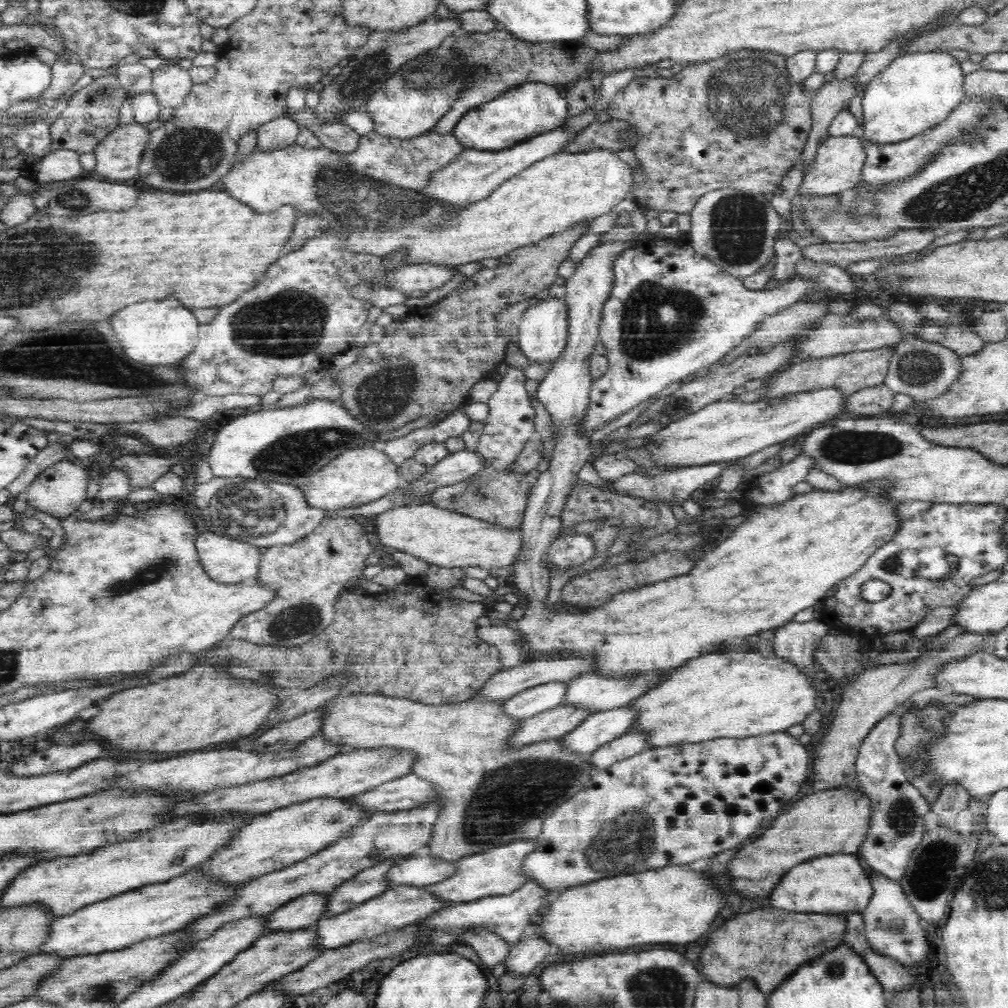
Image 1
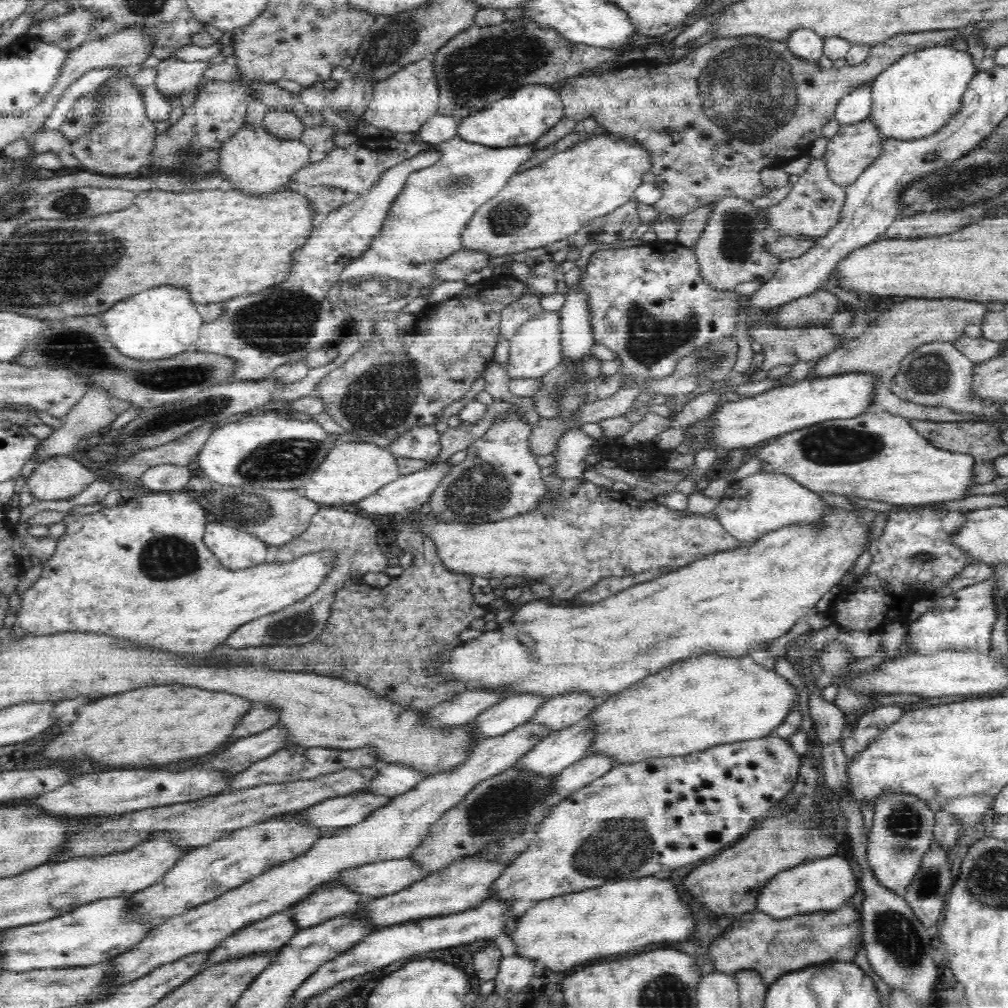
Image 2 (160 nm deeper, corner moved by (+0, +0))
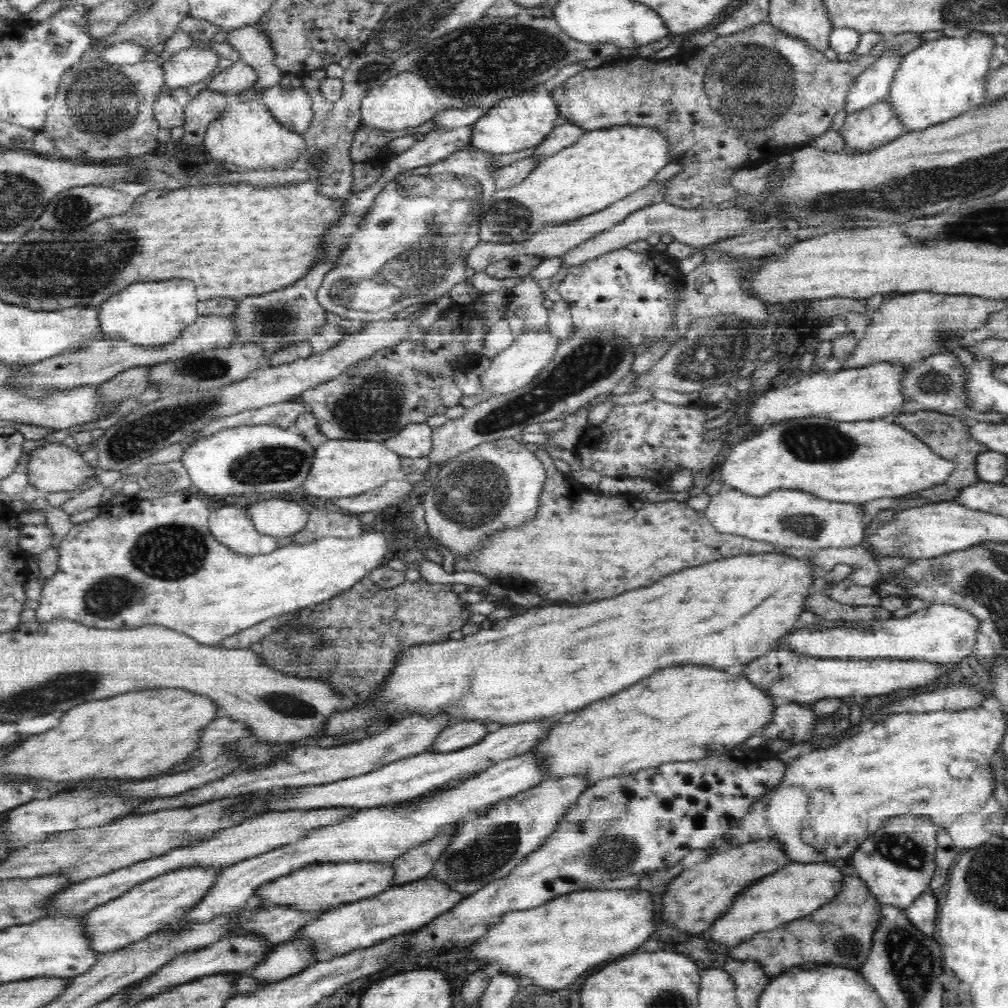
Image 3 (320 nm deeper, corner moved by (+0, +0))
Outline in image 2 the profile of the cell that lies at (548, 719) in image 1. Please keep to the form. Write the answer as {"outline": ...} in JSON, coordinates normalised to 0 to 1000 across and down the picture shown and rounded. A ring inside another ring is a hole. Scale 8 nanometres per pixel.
{"outline":[[[519,717],[496,730],[476,734],[469,740],[469,747],[464,755],[446,763],[445,766],[424,770],[407,786],[391,791],[359,815],[336,821],[323,830],[319,829],[313,837],[290,854],[280,856],[244,874],[213,893],[164,912],[161,917],[155,918],[147,929],[136,935],[133,940],[111,951],[112,958],[115,958],[115,973],[122,977],[187,946],[210,943],[217,935],[241,920],[282,904],[293,895],[306,891],[310,885],[325,878],[325,875],[343,861],[350,862],[372,855],[403,851],[423,831],[427,818],[462,792],[462,788],[466,788],[466,784],[474,776],[507,762],[518,750],[522,750],[524,744],[528,744],[528,740],[533,739],[546,727],[548,726],[541,720]]]}

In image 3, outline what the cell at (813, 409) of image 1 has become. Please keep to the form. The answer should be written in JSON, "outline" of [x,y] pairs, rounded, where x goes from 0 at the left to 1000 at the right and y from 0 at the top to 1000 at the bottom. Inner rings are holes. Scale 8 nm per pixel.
{"outline":[[[867,360],[853,365],[833,366],[829,369],[813,367],[798,372],[782,385],[759,388],[744,407],[744,419],[756,423],[758,419],[791,418],[792,415],[823,415],[832,419],[877,416],[900,400],[895,390],[895,377],[901,365],[893,361]]]}

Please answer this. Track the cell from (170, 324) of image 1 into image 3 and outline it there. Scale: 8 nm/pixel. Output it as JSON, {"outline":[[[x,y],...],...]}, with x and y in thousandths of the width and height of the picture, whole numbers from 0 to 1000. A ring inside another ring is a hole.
{"outline":[[[165,278],[165,280],[137,280],[121,288],[121,292],[113,292],[98,304],[97,317],[101,331],[109,331],[109,335],[122,337],[131,342],[145,343],[145,345],[160,345],[169,342],[180,334],[181,327],[196,317],[197,296],[190,280],[185,278]]]}

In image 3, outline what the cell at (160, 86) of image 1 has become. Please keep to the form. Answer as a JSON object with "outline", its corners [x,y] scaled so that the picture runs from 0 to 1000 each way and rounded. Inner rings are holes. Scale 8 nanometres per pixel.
{"outline":[[[192,47],[172,54],[159,66],[163,70],[165,85],[174,88],[202,79],[221,63],[219,56],[208,47]]]}

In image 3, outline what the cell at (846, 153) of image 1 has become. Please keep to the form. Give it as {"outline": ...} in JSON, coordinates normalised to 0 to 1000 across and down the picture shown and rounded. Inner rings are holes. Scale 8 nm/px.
{"outline":[[[877,96],[865,105],[843,112],[831,131],[838,139],[837,151],[857,153],[882,144],[898,129],[887,108],[883,107],[883,100]]]}

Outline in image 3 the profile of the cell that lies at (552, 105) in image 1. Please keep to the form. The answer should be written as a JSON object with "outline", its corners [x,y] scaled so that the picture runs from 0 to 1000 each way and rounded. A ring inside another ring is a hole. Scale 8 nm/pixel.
{"outline":[[[534,85],[529,89],[508,94],[507,96],[494,100],[482,113],[478,114],[478,117],[475,117],[467,125],[467,145],[472,149],[482,150],[482,152],[488,154],[512,152],[520,148],[532,146],[547,132],[547,129],[550,127],[550,119],[554,115],[555,109],[553,108],[553,102],[547,96],[547,92]]]}

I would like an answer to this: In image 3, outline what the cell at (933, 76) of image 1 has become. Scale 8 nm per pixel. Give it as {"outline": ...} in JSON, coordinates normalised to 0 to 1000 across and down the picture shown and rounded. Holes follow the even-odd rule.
{"outline":[[[962,33],[956,37],[934,37],[915,42],[909,50],[900,52],[887,77],[879,99],[899,132],[933,124],[974,104],[978,99],[978,73],[983,69],[980,62],[988,42],[981,33]]]}

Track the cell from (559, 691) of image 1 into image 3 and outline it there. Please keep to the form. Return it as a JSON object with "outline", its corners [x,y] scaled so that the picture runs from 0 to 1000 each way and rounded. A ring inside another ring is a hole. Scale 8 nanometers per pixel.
{"outline":[[[460,714],[446,718],[437,725],[437,728],[426,740],[425,746],[440,747],[468,740],[492,722],[496,722],[495,718],[476,716],[475,714]]]}

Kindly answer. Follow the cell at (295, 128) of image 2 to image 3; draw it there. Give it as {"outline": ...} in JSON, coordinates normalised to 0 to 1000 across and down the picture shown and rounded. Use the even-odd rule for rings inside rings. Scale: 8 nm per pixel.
{"outline":[[[276,82],[263,87],[257,98],[272,119],[294,133],[301,134],[310,123],[310,100],[300,86],[284,88]]]}

